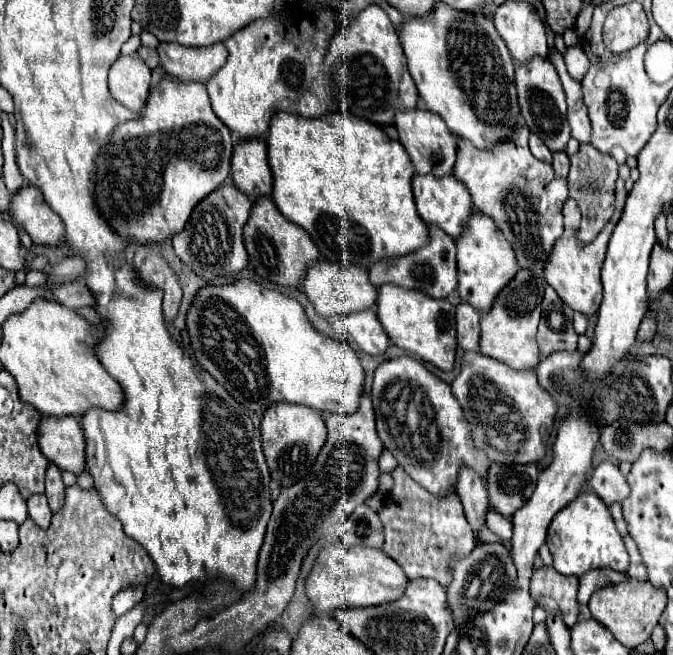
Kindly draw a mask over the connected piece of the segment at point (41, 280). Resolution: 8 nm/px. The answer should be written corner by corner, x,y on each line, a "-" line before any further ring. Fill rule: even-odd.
29,271
25,283
27,283
29,287
43,287
43,285
47,283
47,277
49,277
49,275
47,275
45,271

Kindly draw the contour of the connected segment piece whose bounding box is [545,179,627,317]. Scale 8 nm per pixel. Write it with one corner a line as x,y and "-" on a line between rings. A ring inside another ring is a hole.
623,179
617,181
615,197
617,197
615,199
615,213
613,213
611,221
603,227
603,231
597,235
597,239
593,243
589,243
589,245
581,245
575,239
577,227
581,223
581,213
579,213
577,203
573,199
567,199
565,201
565,233
555,243
555,251
551,251
547,267
545,267
545,281
557,291
557,295
573,311
579,311
579,313
583,313
587,317
595,315
599,311
599,305
601,305
601,267
603,267
603,259
605,259
605,253
607,253
609,239
613,235
615,225
619,223
619,217
623,213
623,205
625,205
625,199
627,199
627,191
623,187

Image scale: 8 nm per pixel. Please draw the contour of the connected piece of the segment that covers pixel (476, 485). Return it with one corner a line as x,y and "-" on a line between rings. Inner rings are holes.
463,471
463,475
459,475
457,493
461,497
467,521
473,529
475,541
483,543
483,539
479,537
479,531
483,529
485,515
489,511
489,497
487,497
485,485
479,483
479,479
475,479
475,475
471,475
471,471

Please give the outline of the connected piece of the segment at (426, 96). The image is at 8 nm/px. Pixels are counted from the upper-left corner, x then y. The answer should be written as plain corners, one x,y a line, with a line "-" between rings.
437,1
435,11
427,15
427,19
405,17
399,29
399,39
409,61
409,73
417,83
423,107
439,115
453,135
471,141
477,149
491,149
493,145
511,139
513,133
523,125
515,89
515,63
491,19
483,15
467,15

